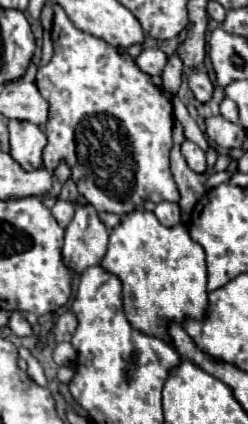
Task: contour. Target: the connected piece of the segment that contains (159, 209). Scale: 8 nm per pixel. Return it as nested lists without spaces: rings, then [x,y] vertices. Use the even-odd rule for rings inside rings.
[[[158,203],[156,209],[154,209],[154,215],[158,217],[158,221],[164,225],[164,227],[176,227],[180,225],[180,207],[178,203]]]

